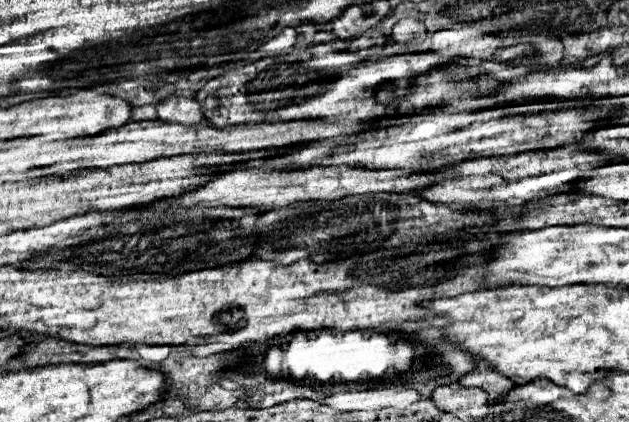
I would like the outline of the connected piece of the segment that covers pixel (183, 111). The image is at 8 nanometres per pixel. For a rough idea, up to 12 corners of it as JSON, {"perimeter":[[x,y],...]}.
{"perimeter":[[166,96],[158,118],[182,126],[204,118],[196,98]]}

